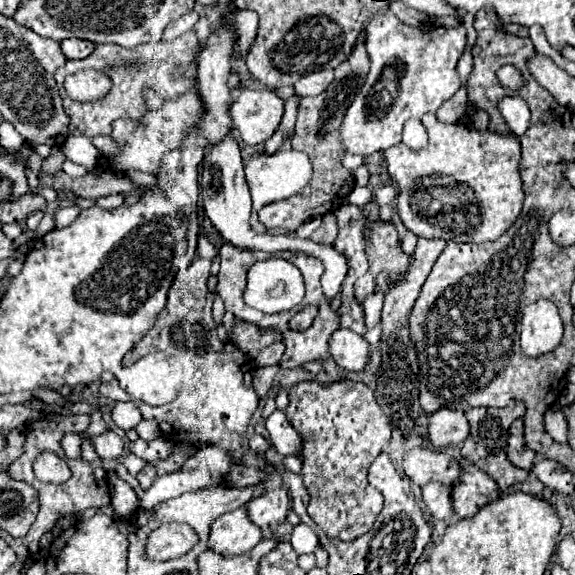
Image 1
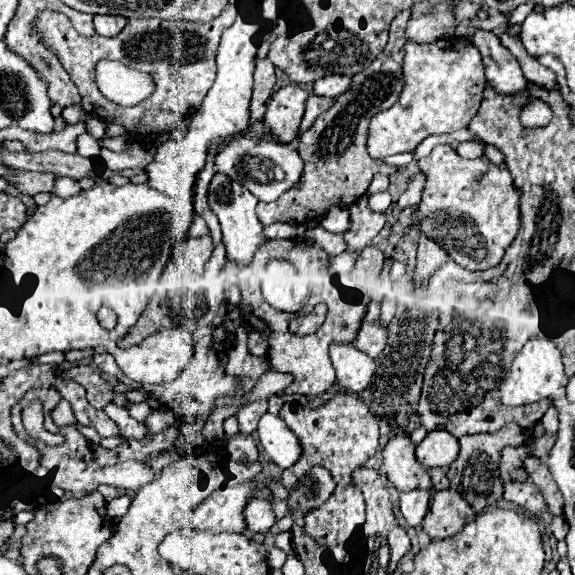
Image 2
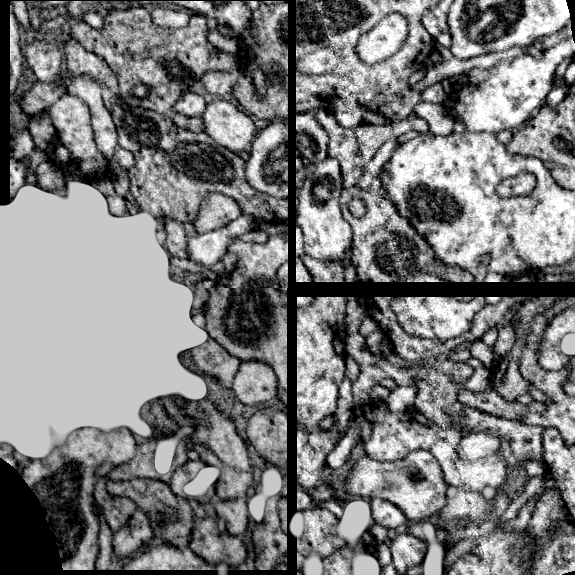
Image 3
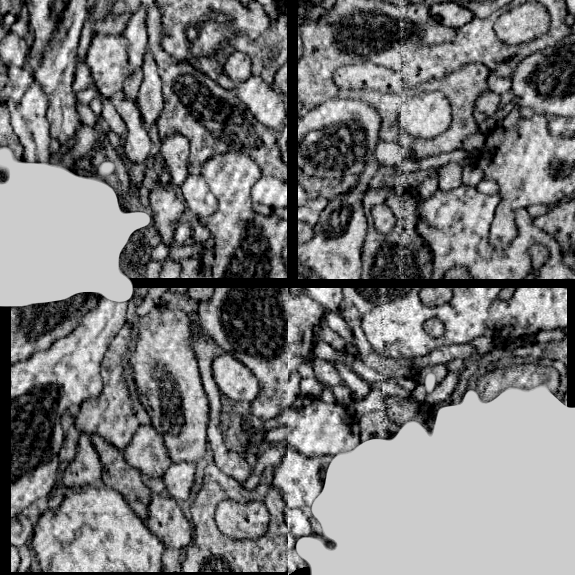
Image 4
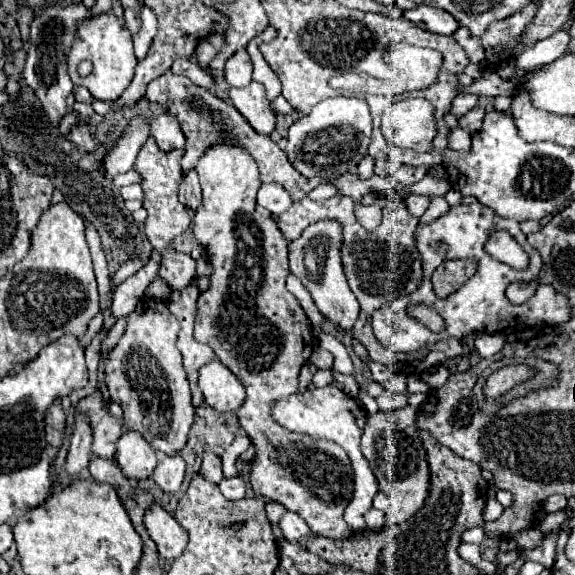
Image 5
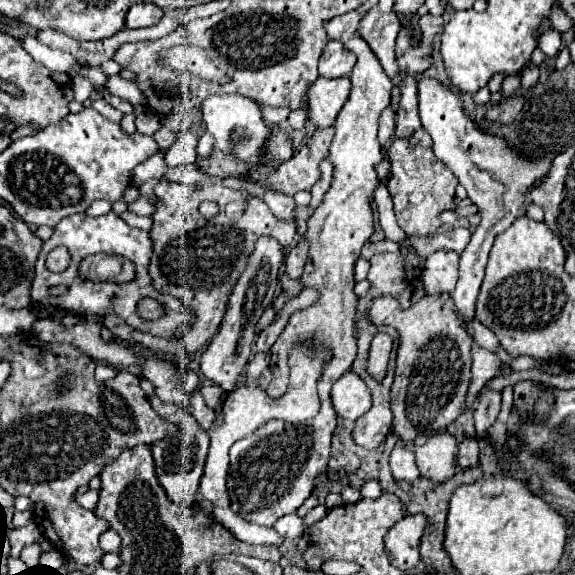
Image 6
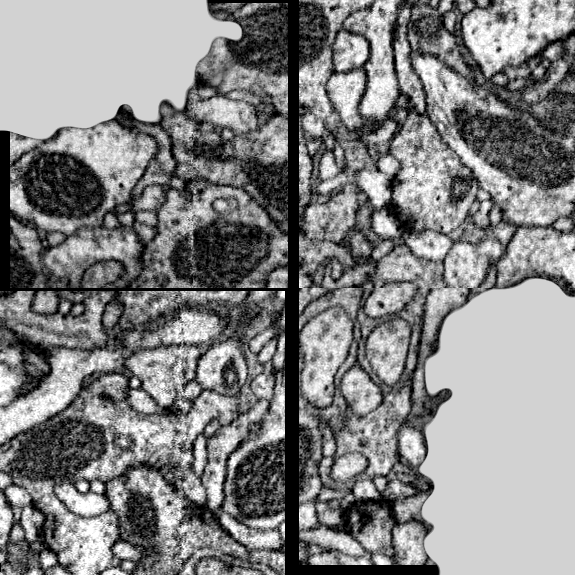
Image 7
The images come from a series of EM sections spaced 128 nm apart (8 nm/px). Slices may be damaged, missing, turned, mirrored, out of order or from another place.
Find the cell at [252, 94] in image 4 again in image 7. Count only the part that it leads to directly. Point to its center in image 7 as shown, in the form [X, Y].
[345, 91]

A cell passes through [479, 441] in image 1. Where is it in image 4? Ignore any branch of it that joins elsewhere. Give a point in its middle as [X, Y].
[125, 480]

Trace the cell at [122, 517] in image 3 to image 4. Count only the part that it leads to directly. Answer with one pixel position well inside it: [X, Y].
[69, 452]

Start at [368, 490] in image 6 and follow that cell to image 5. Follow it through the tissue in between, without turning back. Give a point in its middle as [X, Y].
[210, 468]

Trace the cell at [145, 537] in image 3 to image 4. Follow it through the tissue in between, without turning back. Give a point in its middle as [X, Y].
[85, 468]

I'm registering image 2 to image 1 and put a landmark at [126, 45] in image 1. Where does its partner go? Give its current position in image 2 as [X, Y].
[152, 27]

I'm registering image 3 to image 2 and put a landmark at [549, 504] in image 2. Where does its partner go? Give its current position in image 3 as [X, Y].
[106, 564]

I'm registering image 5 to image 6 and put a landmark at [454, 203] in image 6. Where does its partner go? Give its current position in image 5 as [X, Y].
[120, 203]

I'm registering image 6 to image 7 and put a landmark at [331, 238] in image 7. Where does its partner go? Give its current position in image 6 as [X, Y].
[320, 238]

